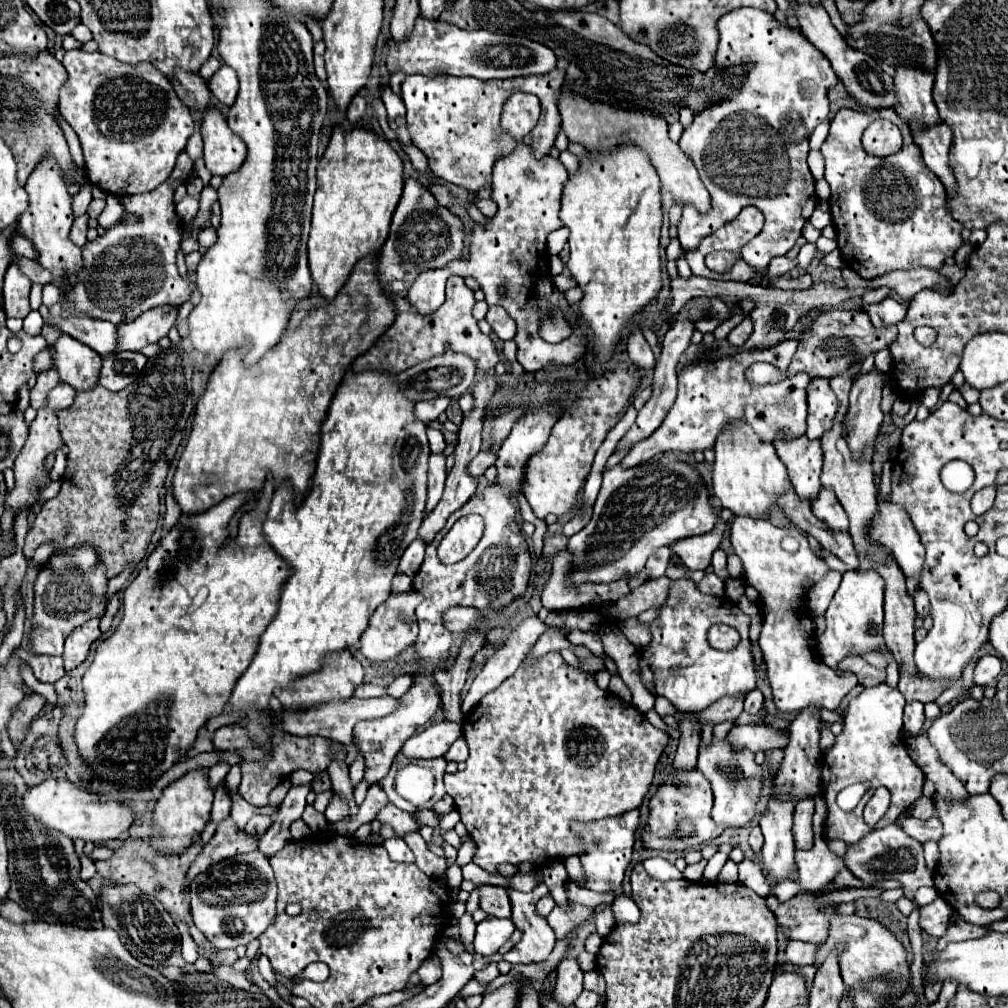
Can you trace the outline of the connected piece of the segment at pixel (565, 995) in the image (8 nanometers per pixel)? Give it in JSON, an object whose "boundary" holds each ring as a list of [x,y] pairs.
{"boundary":[[[566,958],[558,966],[558,980],[556,980],[556,1000],[560,1004],[574,1004],[576,996],[580,996],[582,988],[582,970],[576,962],[576,958]]]}

